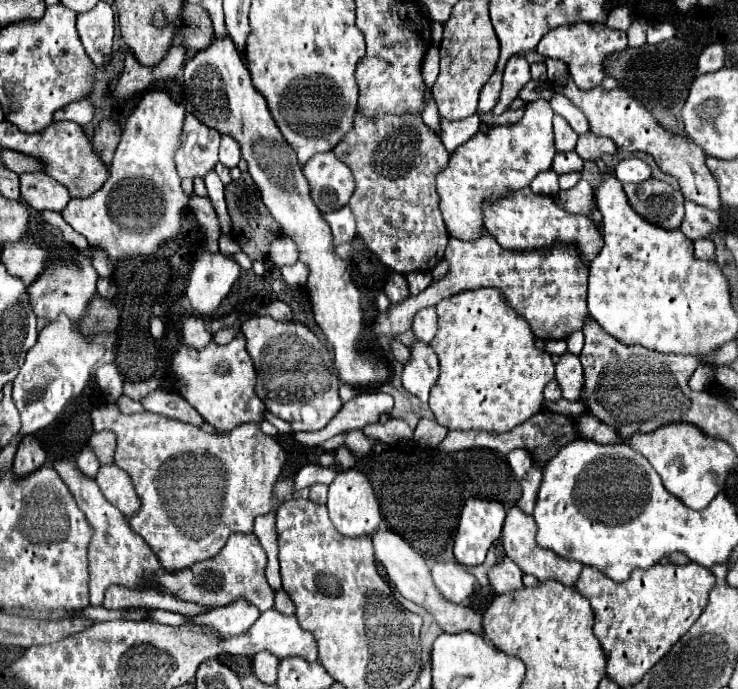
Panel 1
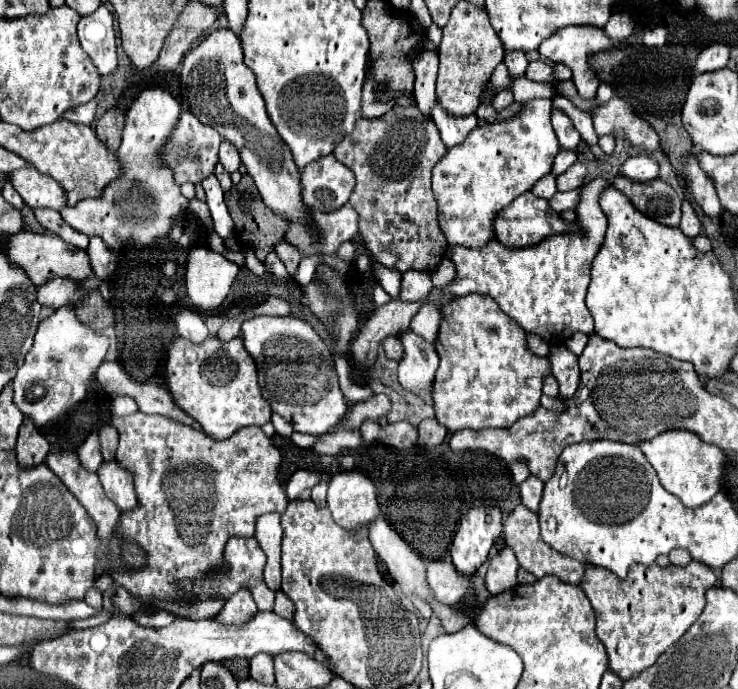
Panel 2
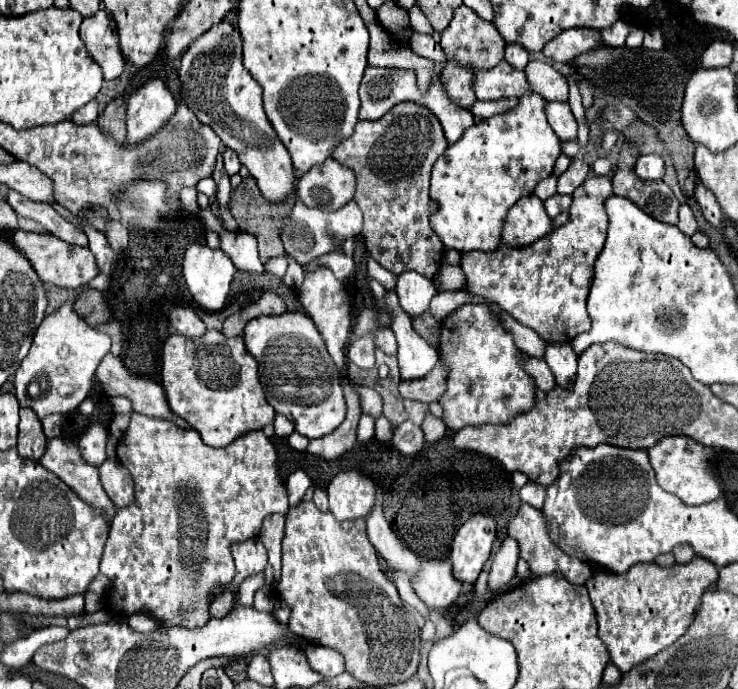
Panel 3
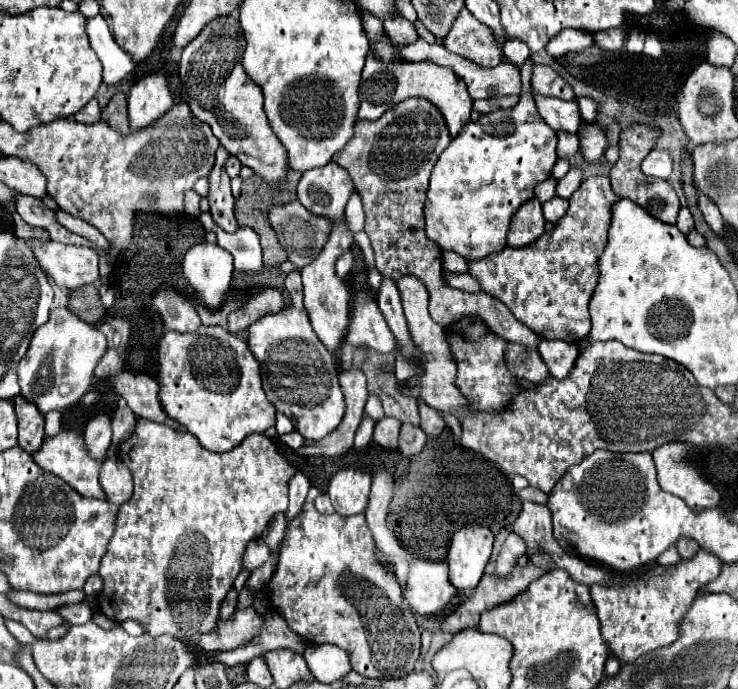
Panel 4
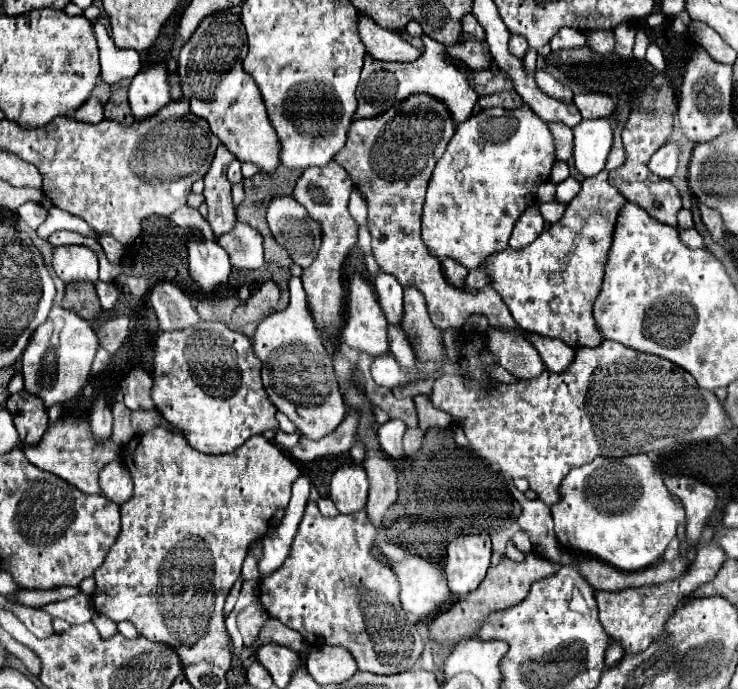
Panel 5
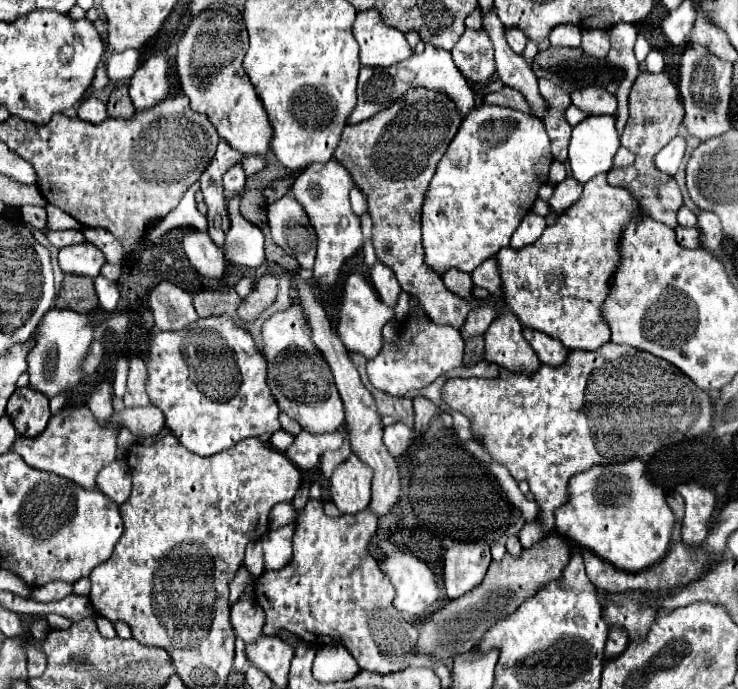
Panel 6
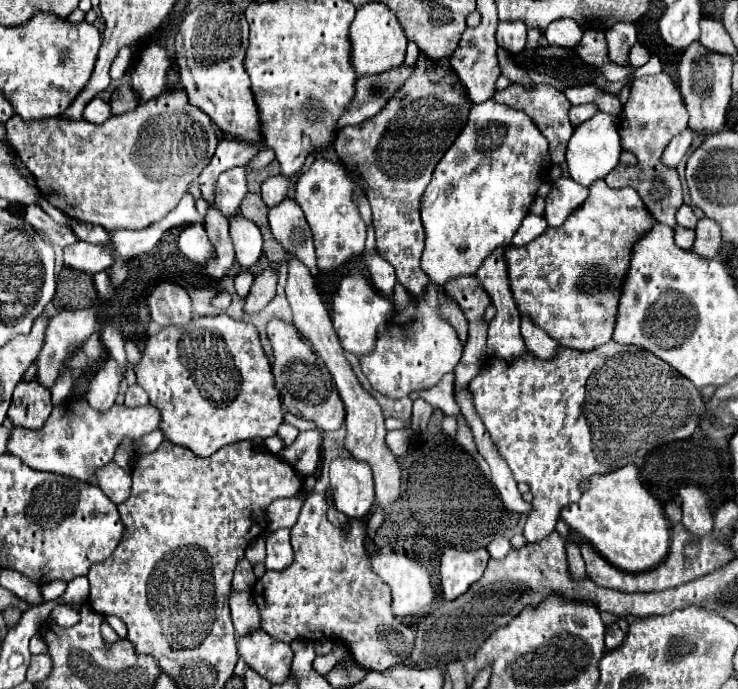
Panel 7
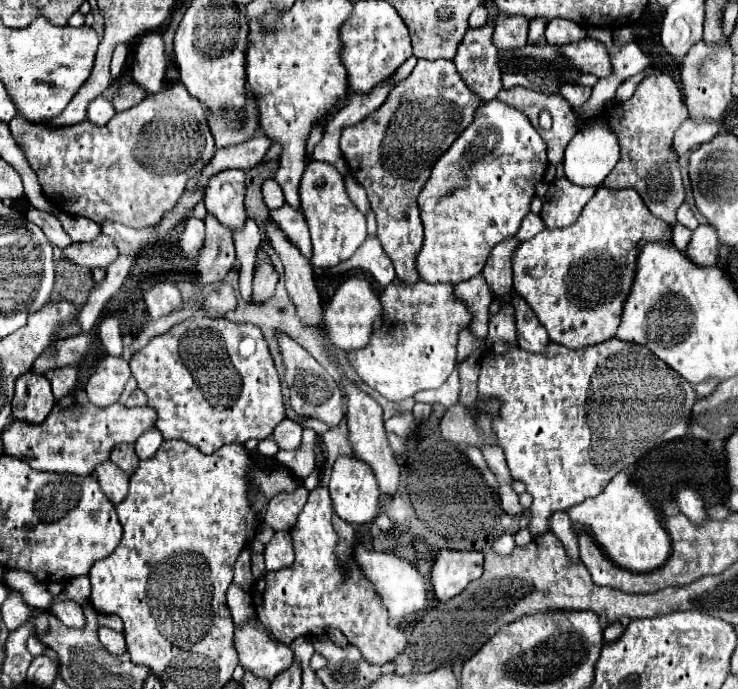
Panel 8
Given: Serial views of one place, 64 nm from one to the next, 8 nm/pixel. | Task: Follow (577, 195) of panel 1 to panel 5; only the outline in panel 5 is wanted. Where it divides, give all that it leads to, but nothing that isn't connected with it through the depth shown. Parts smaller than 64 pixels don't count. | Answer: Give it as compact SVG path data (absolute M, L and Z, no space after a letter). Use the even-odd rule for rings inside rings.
M540 202L540 214L546 222L558 222L562 216L564 216L564 210L566 210L566 204L562 202Z

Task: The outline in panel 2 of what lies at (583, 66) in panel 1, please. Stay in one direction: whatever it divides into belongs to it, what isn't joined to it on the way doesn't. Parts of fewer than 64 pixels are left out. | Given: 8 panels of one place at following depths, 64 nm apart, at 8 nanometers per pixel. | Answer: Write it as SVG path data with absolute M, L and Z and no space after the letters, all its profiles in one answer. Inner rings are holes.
M568 26L568 28L562 28L560 32L554 32L552 36L548 36L538 52L540 56L544 56L546 60L550 62L562 62L566 66L570 66L572 74L574 74L574 84L578 88L578 92L584 96L584 98L590 98L596 94L598 90L598 84L600 84L600 78L598 74L592 70L590 66L590 58L602 50L608 50L608 48L622 48L626 46L628 42L616 42L616 40L610 40L606 36L606 32L602 32L602 28L596 28L596 26Z

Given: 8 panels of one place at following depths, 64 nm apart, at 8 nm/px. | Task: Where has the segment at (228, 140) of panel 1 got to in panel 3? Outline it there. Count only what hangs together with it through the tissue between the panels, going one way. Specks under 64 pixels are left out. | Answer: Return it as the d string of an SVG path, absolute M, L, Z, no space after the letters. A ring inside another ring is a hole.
M224 148L224 150L222 150L222 158L224 158L224 168L226 168L226 172L228 172L230 176L240 170L240 160L238 160L238 156L236 156L234 150Z

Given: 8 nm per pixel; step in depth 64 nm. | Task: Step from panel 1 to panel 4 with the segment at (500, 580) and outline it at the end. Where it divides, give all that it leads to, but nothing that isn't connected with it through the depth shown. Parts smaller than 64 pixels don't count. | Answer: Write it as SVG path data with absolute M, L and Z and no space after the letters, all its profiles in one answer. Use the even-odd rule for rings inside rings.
M510 534L510 536L506 538L506 542L504 542L504 546L502 546L500 554L498 554L498 558L496 558L494 576L496 576L498 580L508 578L508 576L512 574L512 570L516 568L516 560L518 560L518 556L522 556L524 552L526 552L524 542L520 542L516 534Z

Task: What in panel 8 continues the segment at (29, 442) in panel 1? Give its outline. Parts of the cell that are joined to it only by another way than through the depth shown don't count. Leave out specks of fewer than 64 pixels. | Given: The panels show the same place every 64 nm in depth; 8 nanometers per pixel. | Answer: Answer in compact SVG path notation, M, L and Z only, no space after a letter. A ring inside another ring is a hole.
M26 372L16 380L16 394L12 400L12 418L28 424L40 424L52 410L54 396L50 380L42 374Z

